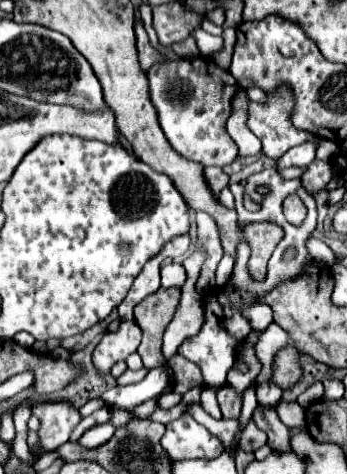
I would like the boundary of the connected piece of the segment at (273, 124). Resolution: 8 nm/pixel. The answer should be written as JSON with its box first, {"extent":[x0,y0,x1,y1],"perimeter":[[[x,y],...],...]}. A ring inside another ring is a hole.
{"extent":[248,88,316,158],"perimeter":[[[280,88],[276,94],[268,96],[268,104],[250,102],[248,128],[262,140],[262,150],[270,158],[280,158],[292,146],[316,136],[310,132],[300,132],[290,122],[290,110],[294,108],[292,94],[286,88]]]}

